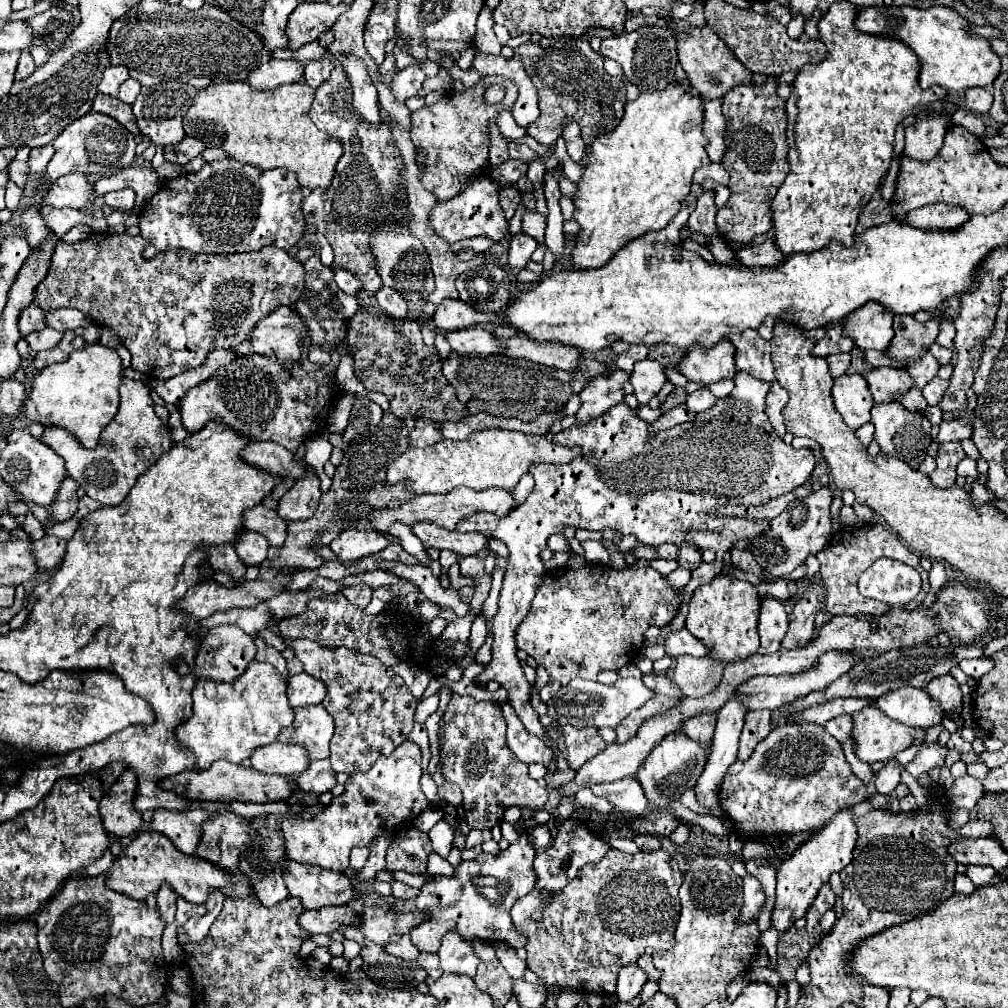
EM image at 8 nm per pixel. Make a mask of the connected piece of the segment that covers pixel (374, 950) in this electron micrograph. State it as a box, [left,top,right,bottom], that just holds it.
[350,934,428,989]

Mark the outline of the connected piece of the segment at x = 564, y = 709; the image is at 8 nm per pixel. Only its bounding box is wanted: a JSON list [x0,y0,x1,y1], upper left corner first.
[546,679,654,727]

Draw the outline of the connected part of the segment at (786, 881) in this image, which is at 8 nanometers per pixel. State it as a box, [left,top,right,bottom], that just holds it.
[772,809,856,933]

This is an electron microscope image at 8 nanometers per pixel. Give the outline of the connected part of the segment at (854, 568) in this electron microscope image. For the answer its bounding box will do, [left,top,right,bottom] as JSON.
[816,523,930,615]

